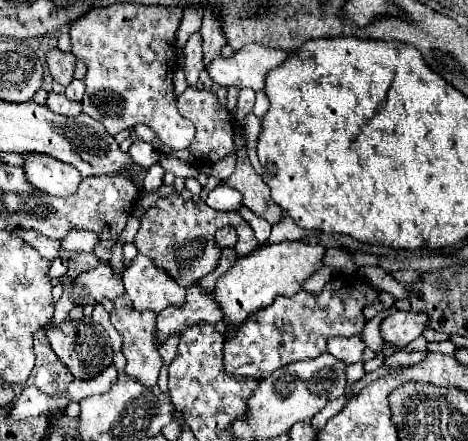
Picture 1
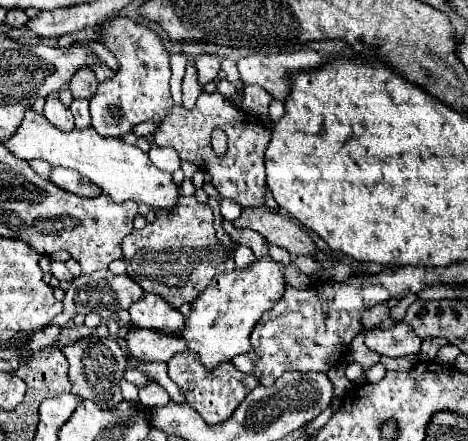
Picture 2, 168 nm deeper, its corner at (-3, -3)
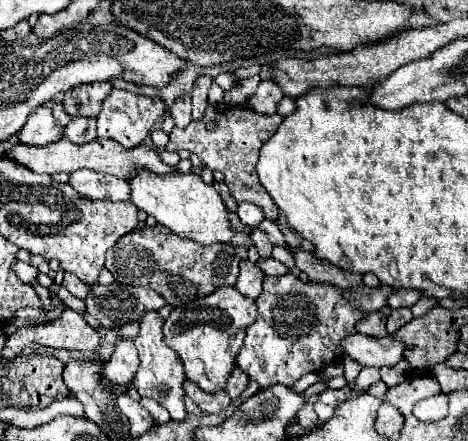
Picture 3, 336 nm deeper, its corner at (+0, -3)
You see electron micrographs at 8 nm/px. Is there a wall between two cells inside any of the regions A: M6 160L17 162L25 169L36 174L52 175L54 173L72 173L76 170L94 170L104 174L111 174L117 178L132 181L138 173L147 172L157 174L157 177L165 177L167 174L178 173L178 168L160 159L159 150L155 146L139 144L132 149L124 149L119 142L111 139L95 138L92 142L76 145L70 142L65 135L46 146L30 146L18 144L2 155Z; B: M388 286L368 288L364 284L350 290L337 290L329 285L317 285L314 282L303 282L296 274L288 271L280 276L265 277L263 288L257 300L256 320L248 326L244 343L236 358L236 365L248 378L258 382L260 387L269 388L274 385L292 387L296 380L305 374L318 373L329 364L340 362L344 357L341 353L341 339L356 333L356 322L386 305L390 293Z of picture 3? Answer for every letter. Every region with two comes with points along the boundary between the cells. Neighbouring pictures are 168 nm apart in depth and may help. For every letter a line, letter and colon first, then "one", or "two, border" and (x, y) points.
A: one
B: one

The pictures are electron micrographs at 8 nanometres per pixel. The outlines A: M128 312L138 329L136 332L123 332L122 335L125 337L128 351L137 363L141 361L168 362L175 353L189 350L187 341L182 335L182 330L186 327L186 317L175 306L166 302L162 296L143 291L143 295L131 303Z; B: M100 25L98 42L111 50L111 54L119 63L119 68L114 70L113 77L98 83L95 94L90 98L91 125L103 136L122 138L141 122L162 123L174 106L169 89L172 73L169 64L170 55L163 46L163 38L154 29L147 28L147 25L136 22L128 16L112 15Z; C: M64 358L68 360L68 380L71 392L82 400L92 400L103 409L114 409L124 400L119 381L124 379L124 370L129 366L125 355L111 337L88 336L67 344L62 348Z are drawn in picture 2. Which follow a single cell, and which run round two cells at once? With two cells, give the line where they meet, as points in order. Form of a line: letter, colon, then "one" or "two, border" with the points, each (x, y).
A: two, border (138, 328), (156, 328), (166, 333), (181, 335)
B: one
C: one

